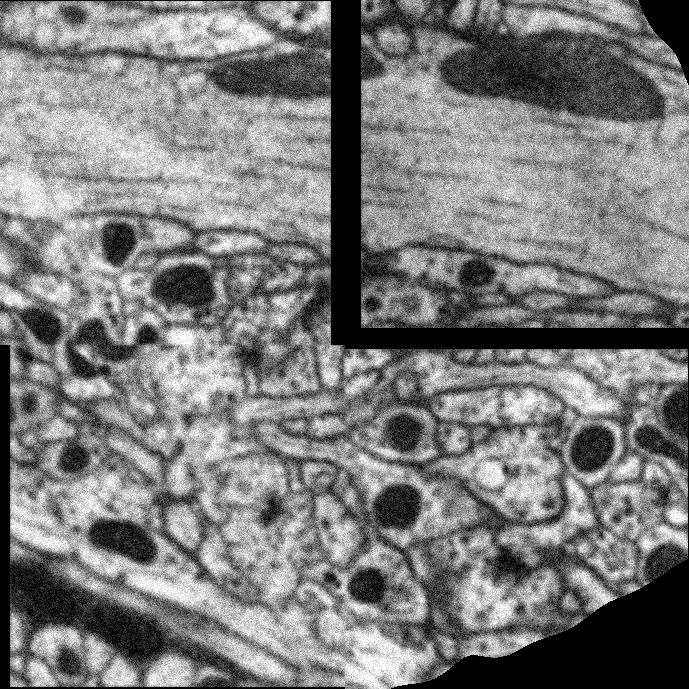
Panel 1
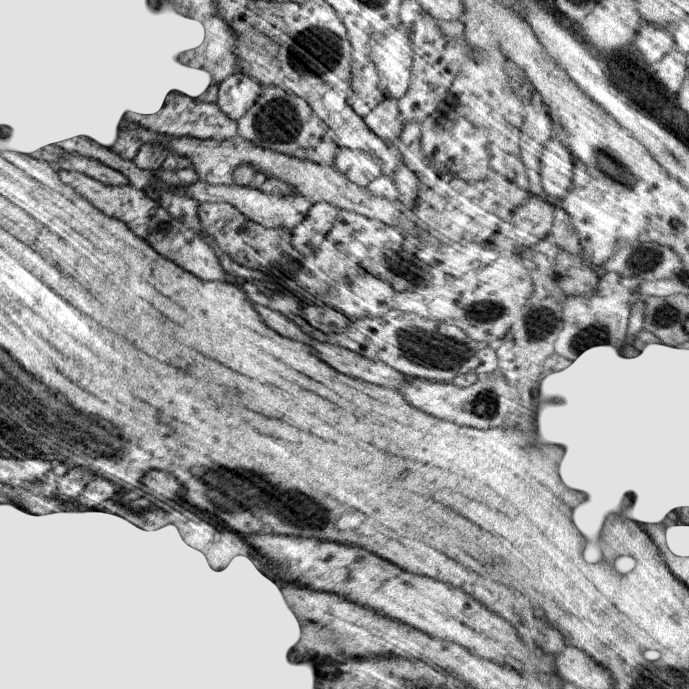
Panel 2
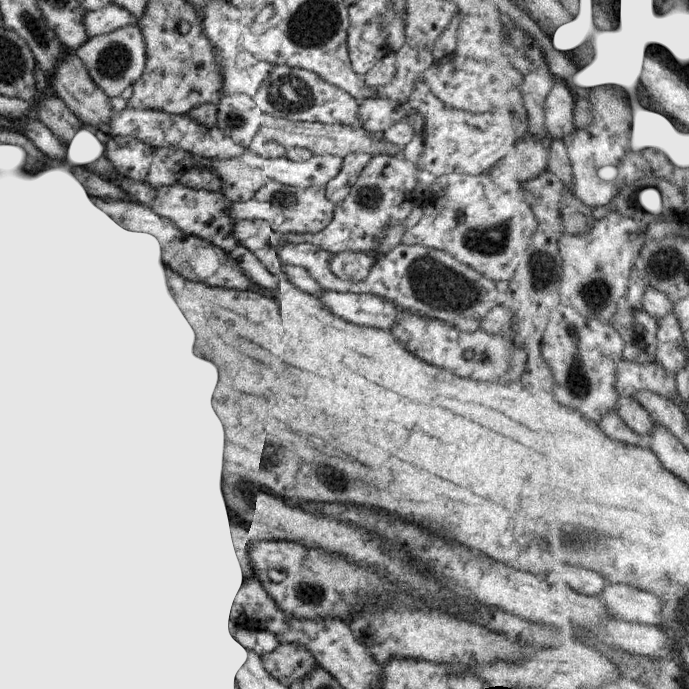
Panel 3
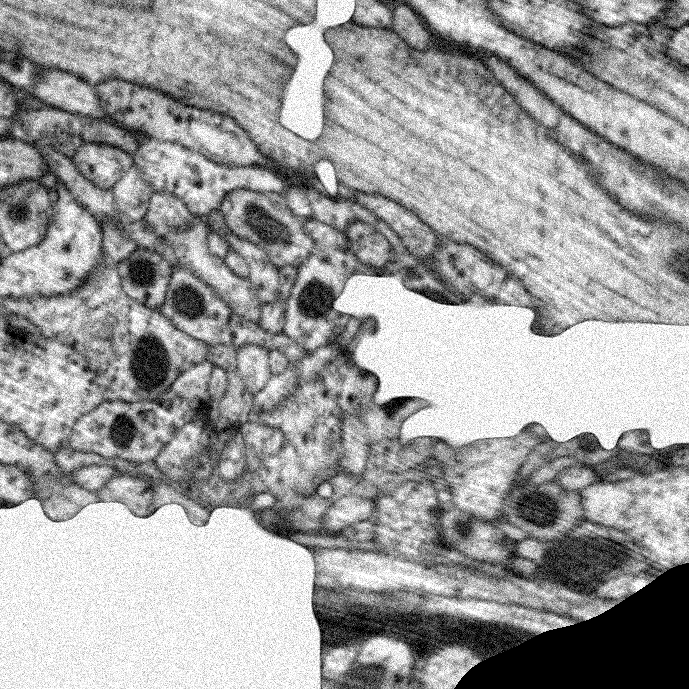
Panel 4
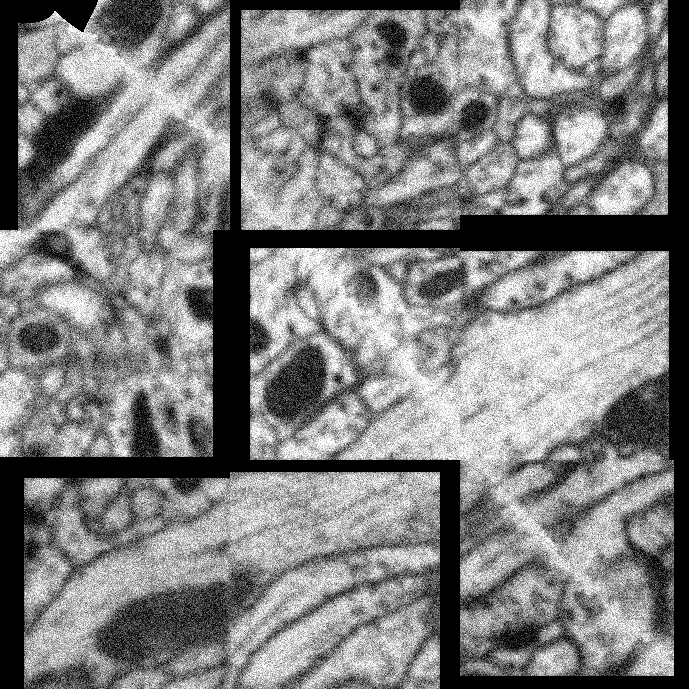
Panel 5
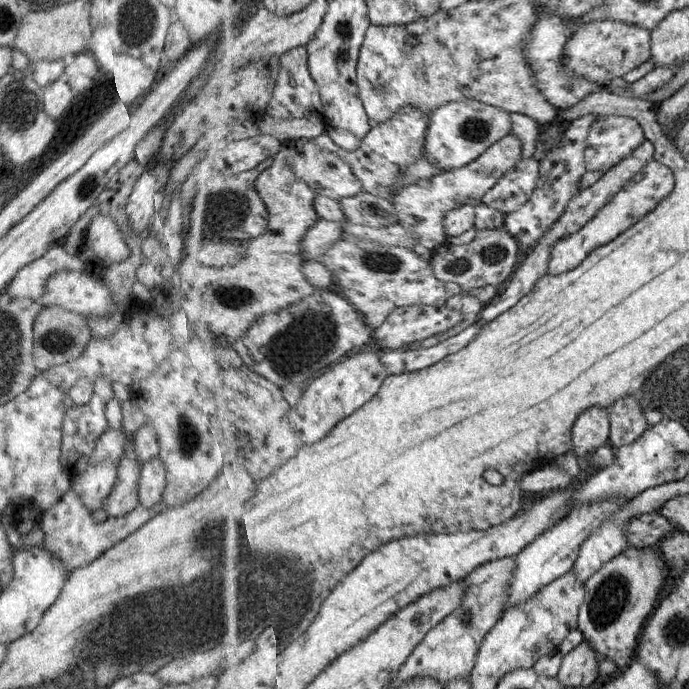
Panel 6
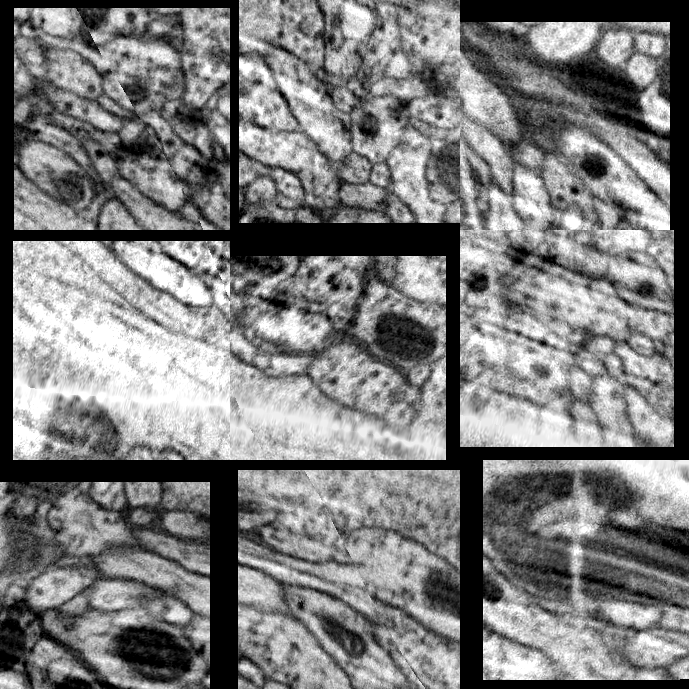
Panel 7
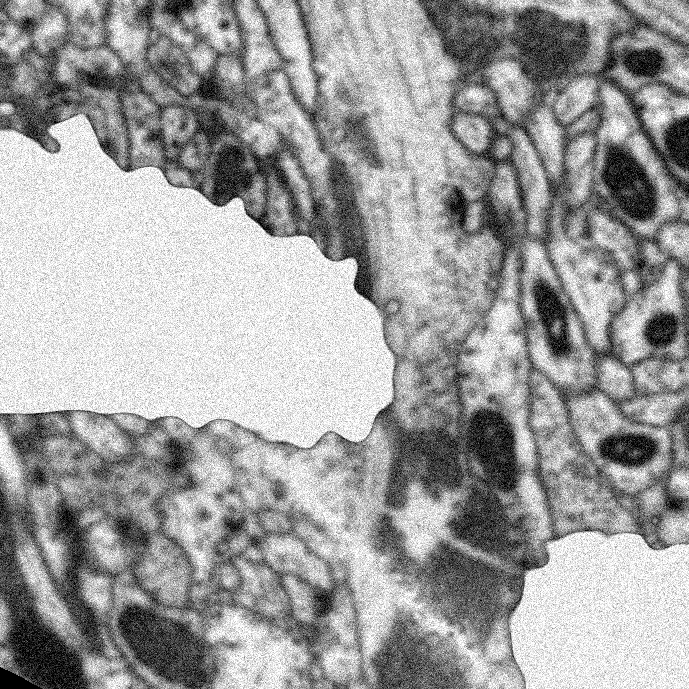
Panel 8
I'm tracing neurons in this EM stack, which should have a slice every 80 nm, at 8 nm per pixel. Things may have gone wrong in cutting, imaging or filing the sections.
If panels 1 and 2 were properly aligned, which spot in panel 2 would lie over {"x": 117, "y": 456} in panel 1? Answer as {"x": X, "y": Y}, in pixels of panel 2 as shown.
{"x": 599, "y": 248}

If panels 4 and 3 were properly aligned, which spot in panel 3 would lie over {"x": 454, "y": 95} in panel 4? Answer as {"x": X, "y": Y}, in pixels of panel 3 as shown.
{"x": 281, "y": 447}

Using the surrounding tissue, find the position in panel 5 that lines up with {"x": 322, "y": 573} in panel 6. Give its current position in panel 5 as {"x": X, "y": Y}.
{"x": 270, "y": 563}

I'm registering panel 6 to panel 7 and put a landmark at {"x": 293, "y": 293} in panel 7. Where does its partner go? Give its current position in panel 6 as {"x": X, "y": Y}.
{"x": 436, "y": 294}

